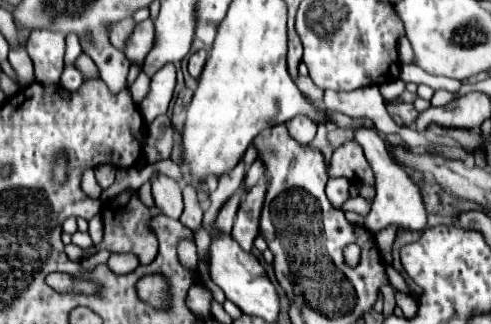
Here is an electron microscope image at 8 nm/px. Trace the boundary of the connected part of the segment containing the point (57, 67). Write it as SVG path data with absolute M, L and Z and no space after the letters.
M35 29L27 41L27 53L41 85L57 85L63 72L65 35L55 29Z

